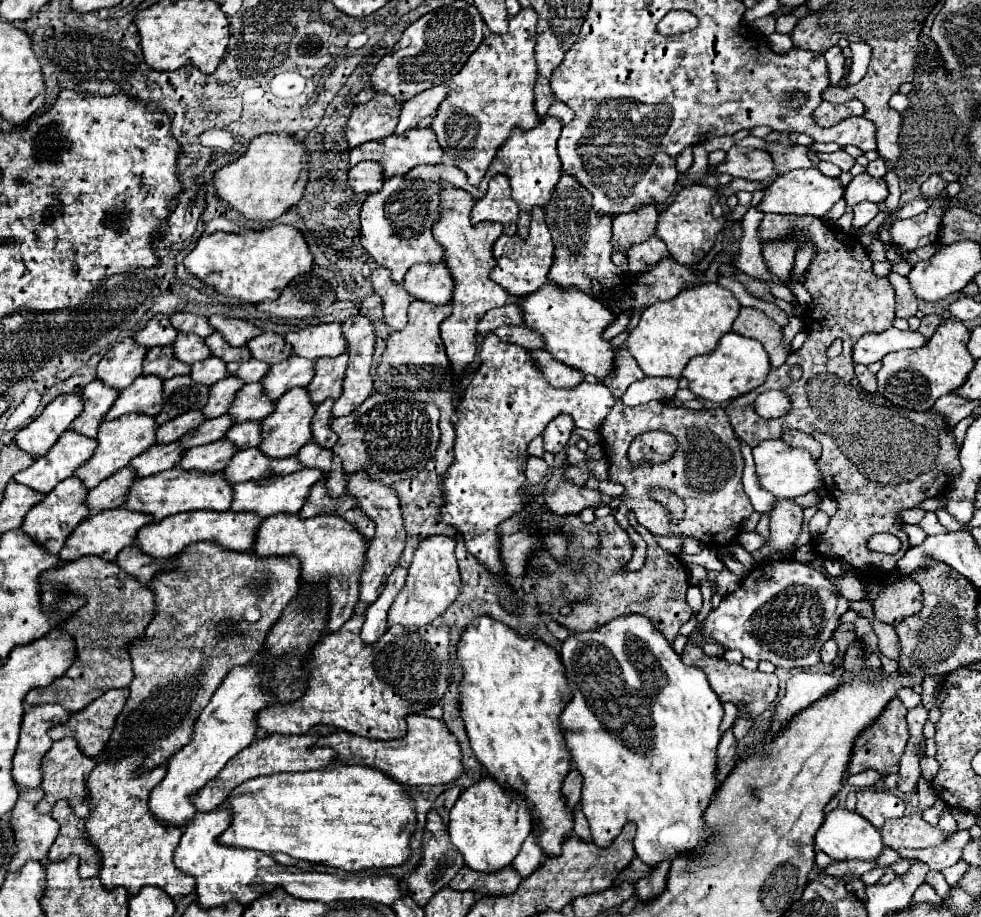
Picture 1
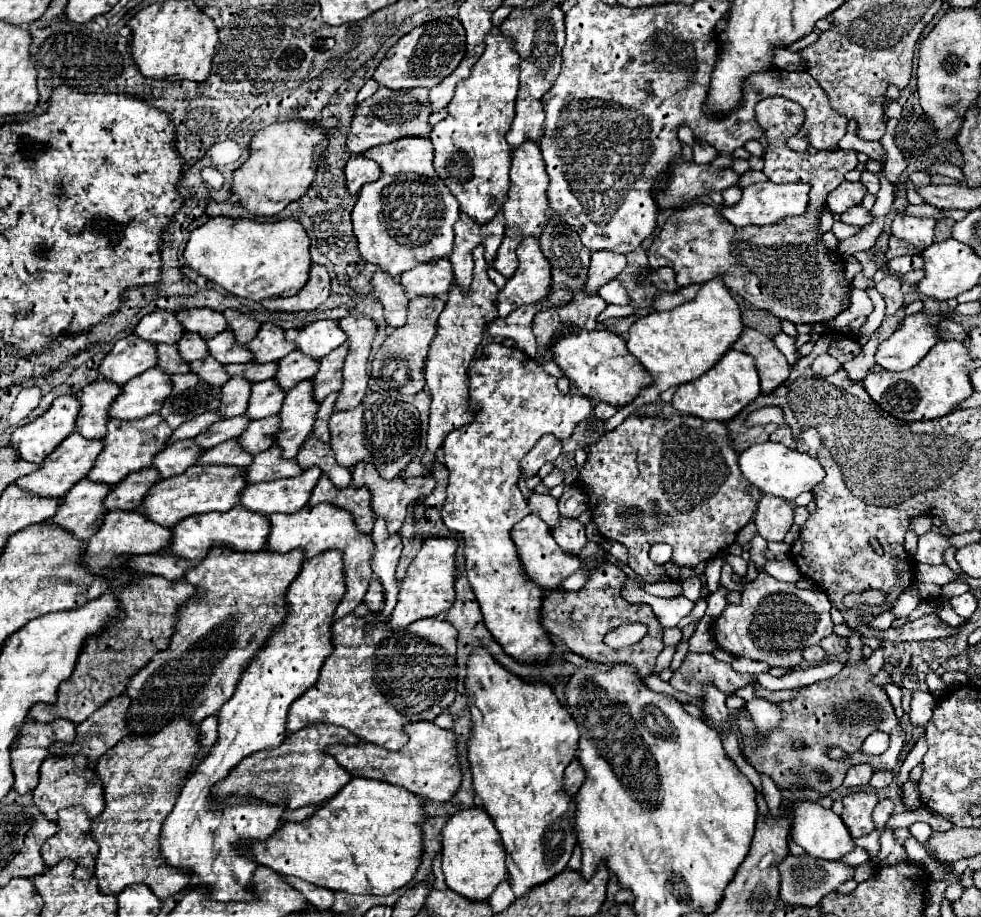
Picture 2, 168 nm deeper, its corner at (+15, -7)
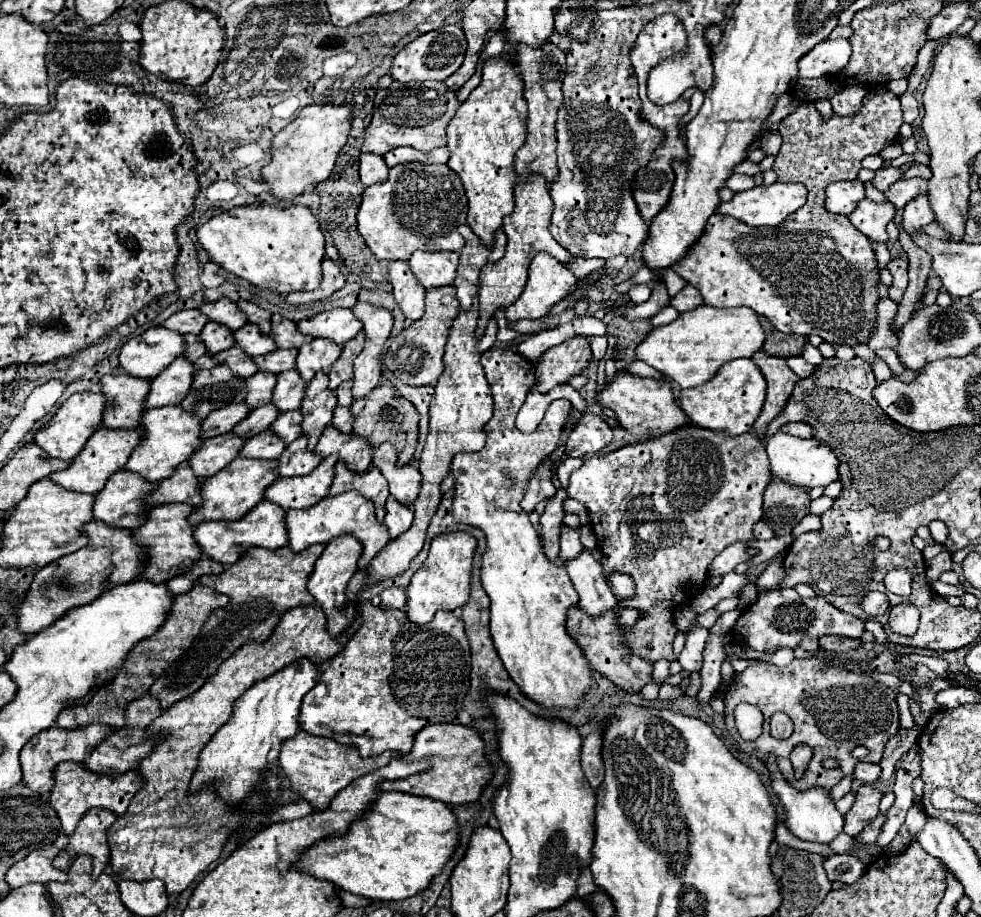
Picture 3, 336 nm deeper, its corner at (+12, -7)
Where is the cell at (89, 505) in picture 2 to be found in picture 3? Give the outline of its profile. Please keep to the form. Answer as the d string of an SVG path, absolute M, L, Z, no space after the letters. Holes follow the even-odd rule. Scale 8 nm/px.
M114 472L106 486L94 494L94 506L92 506L92 520L102 522L112 528L128 528L134 530L134 526L140 526L140 518L144 518L144 510L148 506L140 506L140 494L152 486L150 482L144 482L142 478L136 478L136 474L128 472Z

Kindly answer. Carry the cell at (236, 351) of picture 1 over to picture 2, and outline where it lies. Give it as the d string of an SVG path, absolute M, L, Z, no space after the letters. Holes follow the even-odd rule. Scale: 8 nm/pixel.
M225 330L215 334L213 338L207 340L209 352L215 360L219 360L221 364L233 364L233 362L251 362L253 354L247 346L241 346L235 342L233 332Z

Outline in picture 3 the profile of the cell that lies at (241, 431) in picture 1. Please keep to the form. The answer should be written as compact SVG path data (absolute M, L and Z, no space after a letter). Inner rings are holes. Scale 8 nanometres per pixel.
M284 412L280 414L272 424L270 424L270 430L282 440L282 442L292 442L296 440L298 436L302 436L302 430L300 430L300 412Z

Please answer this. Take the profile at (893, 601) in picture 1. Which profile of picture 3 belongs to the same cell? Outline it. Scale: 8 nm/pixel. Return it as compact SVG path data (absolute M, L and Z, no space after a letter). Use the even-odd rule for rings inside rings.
M824 650L814 652L810 658L798 660L794 658L790 666L772 666L768 662L758 662L756 666L748 666L744 672L736 674L726 696L726 728L732 734L732 738L738 742L740 750L746 754L756 756L758 760L768 758L770 754L776 758L778 770L786 778L786 782L796 790L810 790L814 786L820 786L824 790L830 790L834 784L838 784L844 776L854 772L856 758L850 756L854 746L866 746L868 756L866 762L880 762L884 754L884 744L898 732L900 728L900 714L896 704L896 694L892 688L874 682L872 678L864 674L852 674L844 668L828 668L822 670L824 664L822 658ZM740 702L748 702L760 708L764 716L764 728L762 734L756 740L742 740L742 736L736 730L734 724L734 708ZM774 712L784 712L794 722L794 732L786 740L776 740L770 734L770 718ZM796 744L808 744L812 746L814 754L804 770L804 774L796 780L794 768L790 762L790 752ZM824 758L836 758L838 768L824 768Z

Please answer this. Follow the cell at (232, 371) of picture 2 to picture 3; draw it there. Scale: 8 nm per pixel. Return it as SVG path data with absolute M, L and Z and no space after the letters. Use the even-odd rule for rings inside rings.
M274 350L272 354L264 354L264 356L256 356L252 358L254 364L260 370L268 370L272 374L280 374L284 370L292 370L294 368L294 360L296 360L296 350Z

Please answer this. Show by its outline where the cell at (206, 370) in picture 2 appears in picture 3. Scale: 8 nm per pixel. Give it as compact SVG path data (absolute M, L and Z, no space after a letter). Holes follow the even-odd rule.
M232 346L228 350L222 350L218 354L214 354L214 360L218 364L228 366L238 378L248 378L252 374L256 374L256 364L252 362L250 356L244 354L244 350L240 350L238 346Z

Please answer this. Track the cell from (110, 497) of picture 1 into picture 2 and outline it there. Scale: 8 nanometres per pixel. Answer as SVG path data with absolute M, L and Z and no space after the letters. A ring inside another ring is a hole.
M155 468L129 474L105 498L105 508L107 510L139 510L141 498L145 498L145 490L149 490L149 486L153 486L153 482L159 482L159 480L161 480L161 474L157 474Z

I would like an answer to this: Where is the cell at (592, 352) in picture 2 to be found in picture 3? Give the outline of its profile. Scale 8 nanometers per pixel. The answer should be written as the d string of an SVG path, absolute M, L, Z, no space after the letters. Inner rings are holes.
M616 360L620 368L610 378L610 382L604 382L600 390L596 390L596 402L600 406L606 406L616 412L618 424L626 428L628 432L642 436L642 438L654 438L654 434L662 434L668 430L674 430L676 426L684 426L688 422L686 414L680 410L672 386L668 380L654 380L654 378L640 378L630 374L626 368L622 368L622 360Z

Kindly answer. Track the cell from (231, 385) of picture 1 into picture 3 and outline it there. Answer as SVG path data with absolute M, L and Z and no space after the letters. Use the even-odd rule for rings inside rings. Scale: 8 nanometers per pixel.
M258 370L258 374L244 380L244 384L246 384L246 404L252 408L264 406L272 398L272 386L276 384L276 376Z

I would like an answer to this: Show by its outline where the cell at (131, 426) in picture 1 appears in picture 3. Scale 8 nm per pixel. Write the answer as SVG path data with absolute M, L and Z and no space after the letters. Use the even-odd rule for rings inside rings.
M164 406L146 410L140 420L140 442L132 450L126 466L122 470L140 474L148 482L156 482L156 478L164 478L164 474L172 474L172 466L178 466L180 462L188 460L188 454L200 444L200 420L186 412L182 406Z

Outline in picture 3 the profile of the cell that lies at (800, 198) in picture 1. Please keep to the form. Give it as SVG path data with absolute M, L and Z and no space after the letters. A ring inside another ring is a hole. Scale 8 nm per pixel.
M774 182L770 186L754 186L750 190L742 190L738 194L734 194L734 198L730 202L724 202L718 206L716 212L720 214L728 214L734 216L738 220L742 220L748 226L778 226L780 222L784 222L792 212L796 212L804 202L806 202L806 188L804 184L780 184Z

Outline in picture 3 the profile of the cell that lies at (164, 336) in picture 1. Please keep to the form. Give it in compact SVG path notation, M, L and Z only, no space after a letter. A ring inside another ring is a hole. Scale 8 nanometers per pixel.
M180 310L180 312L172 314L162 324L162 328L174 330L178 334L194 334L194 336L198 336L206 322L208 322L208 318L204 318L204 314L200 314L198 310Z

